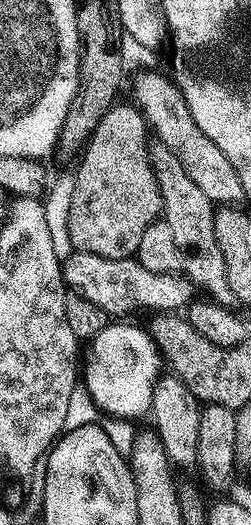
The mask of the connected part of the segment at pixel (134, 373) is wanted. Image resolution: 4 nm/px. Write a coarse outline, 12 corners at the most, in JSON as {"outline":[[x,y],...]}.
{"outline":[[126,320],[90,340],[82,382],[99,411],[136,420],[164,359]]}

